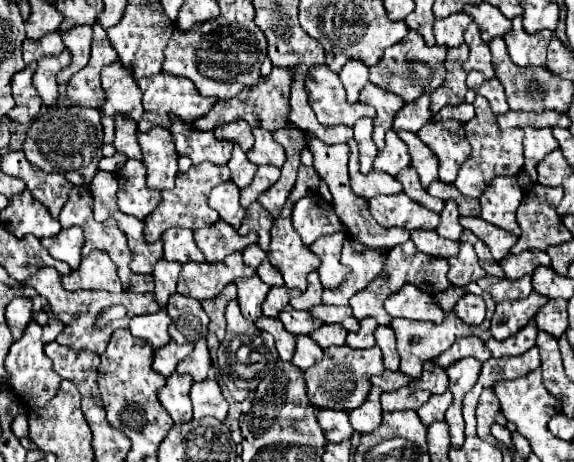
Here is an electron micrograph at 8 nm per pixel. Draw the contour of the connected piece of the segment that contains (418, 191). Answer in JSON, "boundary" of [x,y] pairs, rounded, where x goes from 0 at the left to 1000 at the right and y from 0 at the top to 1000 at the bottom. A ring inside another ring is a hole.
{"boundary":[[[713,359],[713,364],[699,368],[699,377],[692,381],[692,390],[699,390],[702,416],[706,416],[713,429],[720,429],[723,437],[730,437],[733,446],[740,446],[740,450],[747,450],[747,455],[754,455],[754,459],[768,459],[768,455],[772,455],[772,442],[775,442],[775,437],[772,437],[768,429],[754,429],[754,424],[744,420],[744,411],[733,403],[733,390],[730,390],[723,364]]]}

